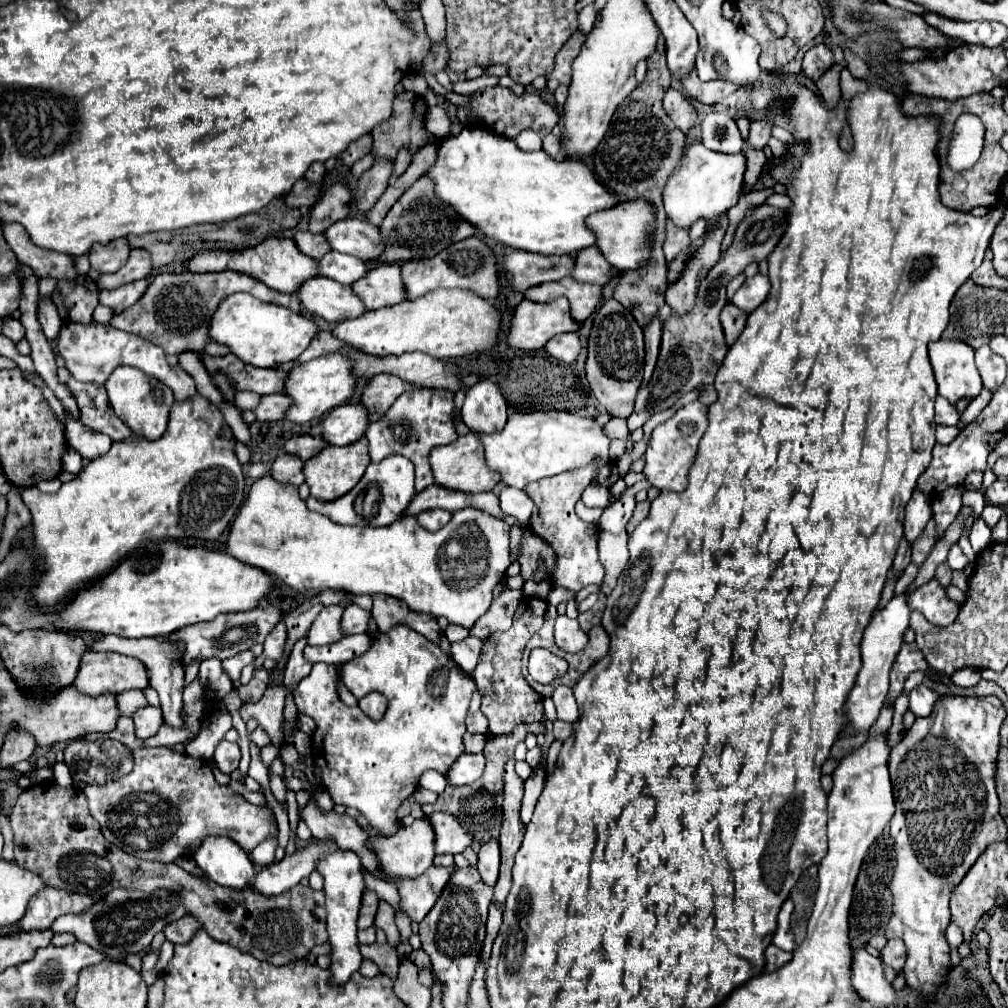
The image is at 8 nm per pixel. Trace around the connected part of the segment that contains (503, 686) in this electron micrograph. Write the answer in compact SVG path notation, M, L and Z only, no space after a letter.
M522 597L522 603L518 605L514 613L514 625L504 633L494 633L490 639L484 641L484 649L480 655L480 661L474 671L474 681L478 685L478 691L482 695L482 713L490 721L488 731L492 735L510 735L512 729L518 723L532 723L542 721L544 709L542 709L542 695L538 695L528 681L520 673L520 659L526 643L534 633L540 631L544 623L548 603L538 597Z

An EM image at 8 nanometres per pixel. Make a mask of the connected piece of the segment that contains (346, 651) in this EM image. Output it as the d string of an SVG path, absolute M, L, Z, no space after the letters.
M368 633L362 635L348 635L332 645L322 647L306 647L304 657L312 663L328 663L328 665L344 665L360 655L364 655L372 647L372 637Z

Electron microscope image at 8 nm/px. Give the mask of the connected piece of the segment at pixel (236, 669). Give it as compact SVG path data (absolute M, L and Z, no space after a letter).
M242 651L230 659L224 659L222 661L222 669L226 671L226 675L232 679L232 681L238 681L240 679L240 673L242 669L254 661L254 655L250 651Z

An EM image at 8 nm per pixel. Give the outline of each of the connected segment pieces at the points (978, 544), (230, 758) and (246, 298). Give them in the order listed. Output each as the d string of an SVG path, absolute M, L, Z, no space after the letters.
M976 519L972 523L972 529L970 529L970 543L972 543L972 549L976 553L980 553L988 543L992 541L990 537L990 529L986 527L986 523L982 519Z
M224 739L218 743L218 747L214 751L214 761L222 773L232 773L238 767L240 757L242 757L242 753L240 753L238 743L230 743Z
M234 293L224 299L218 305L210 325L210 337L216 343L228 345L234 355L254 367L276 367L280 363L296 361L318 331L320 327L312 315L296 313L282 305L264 303L250 293Z

